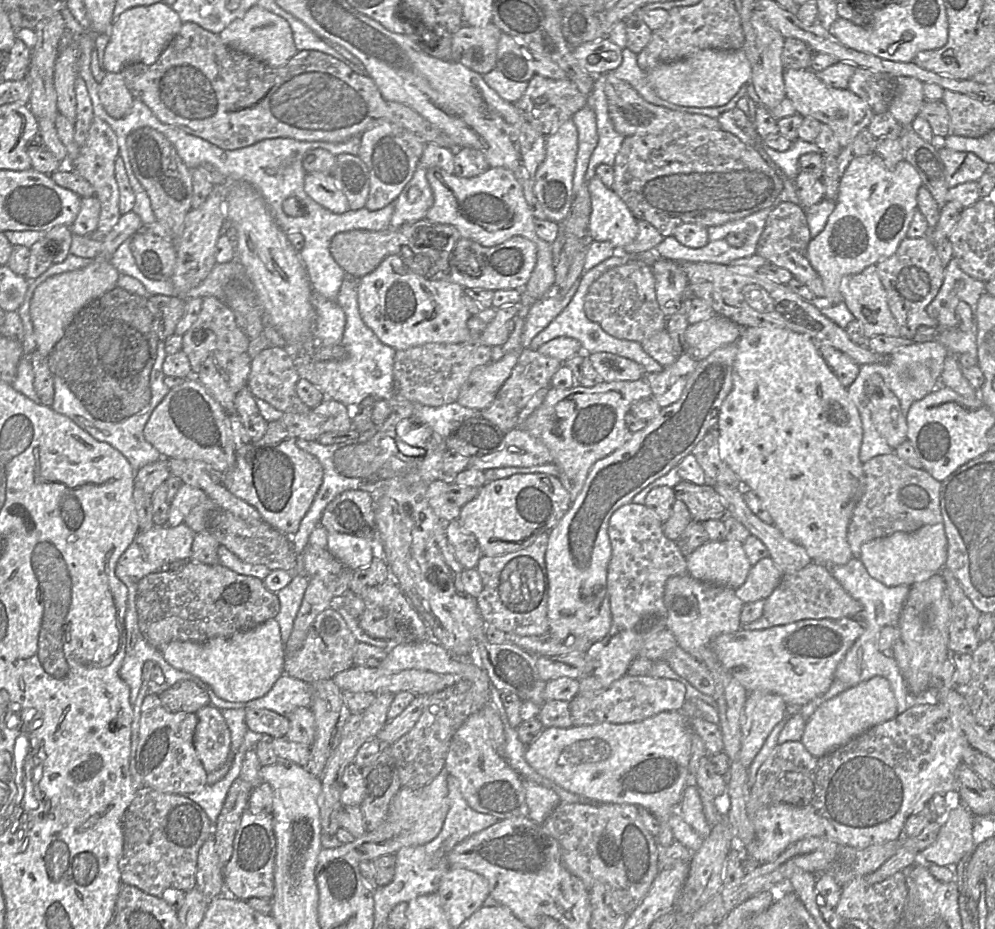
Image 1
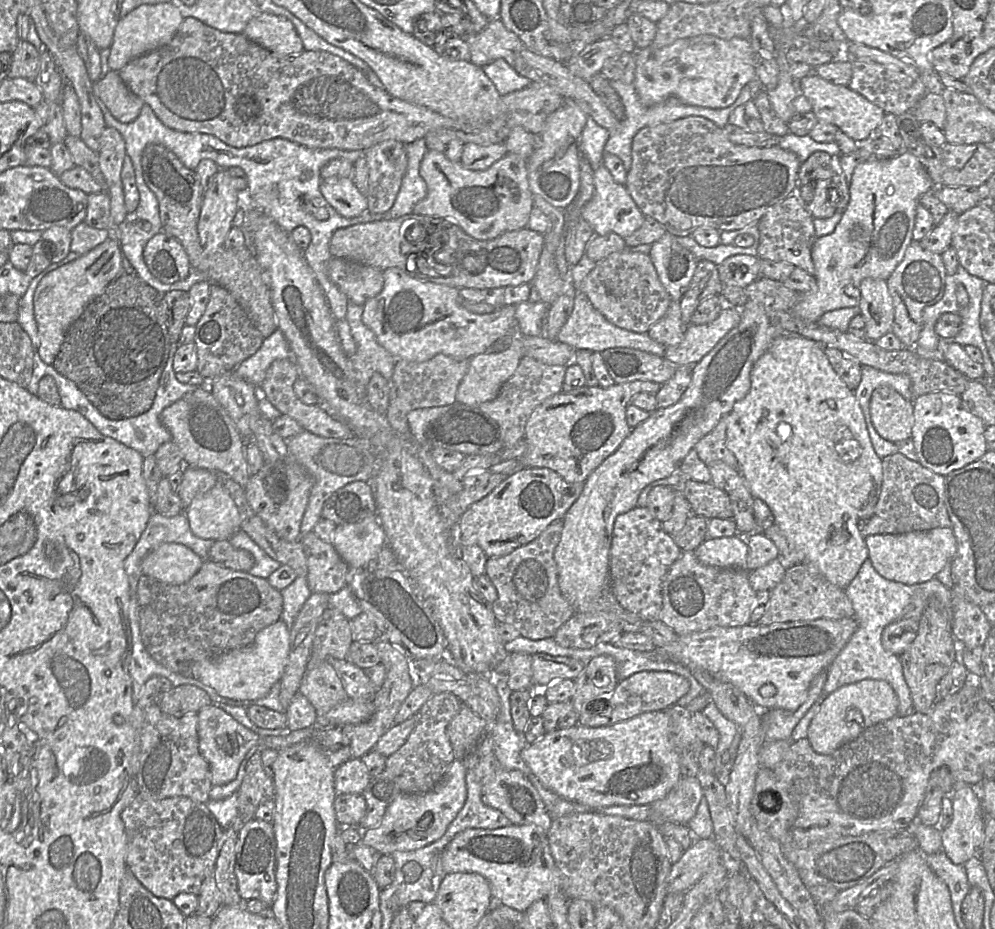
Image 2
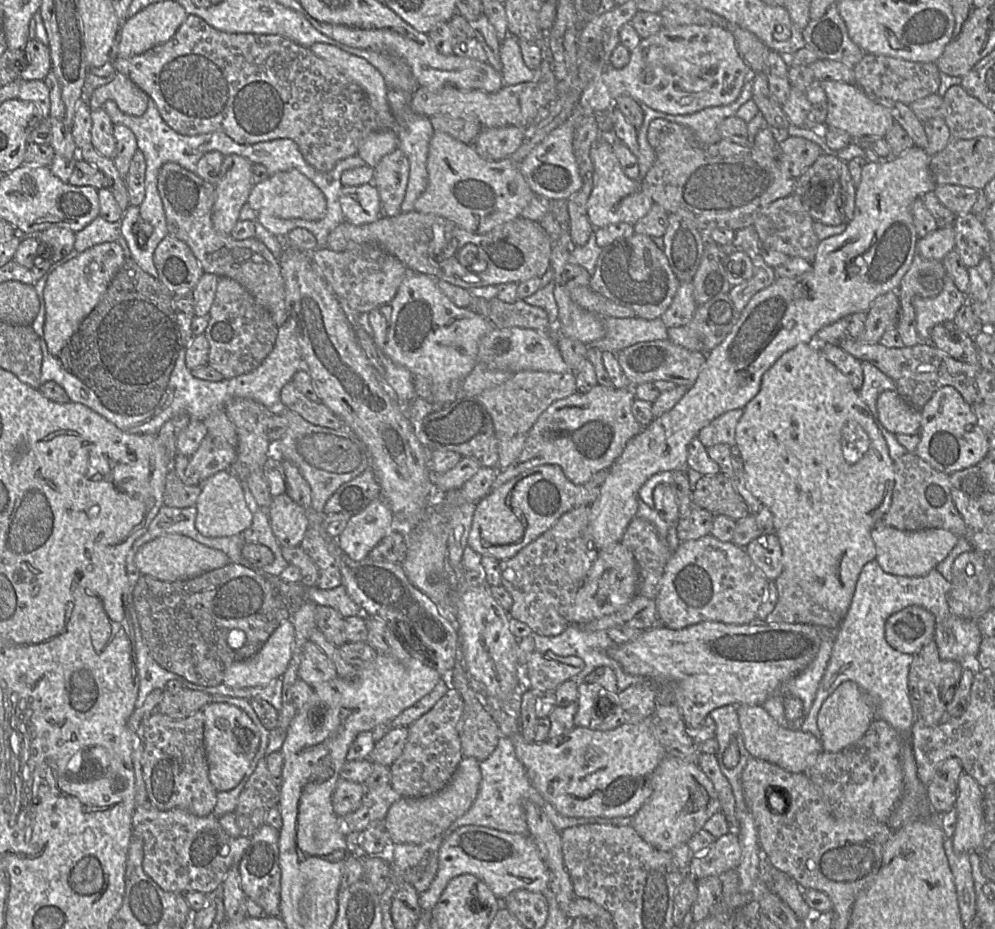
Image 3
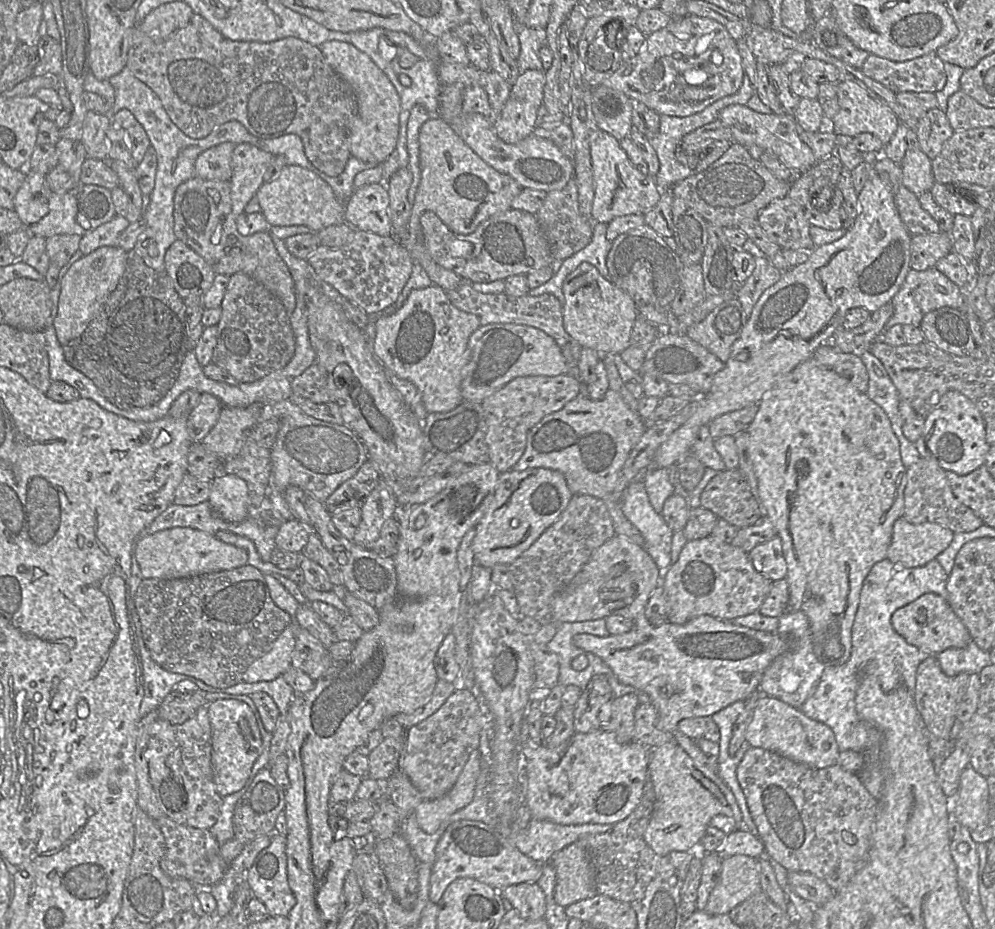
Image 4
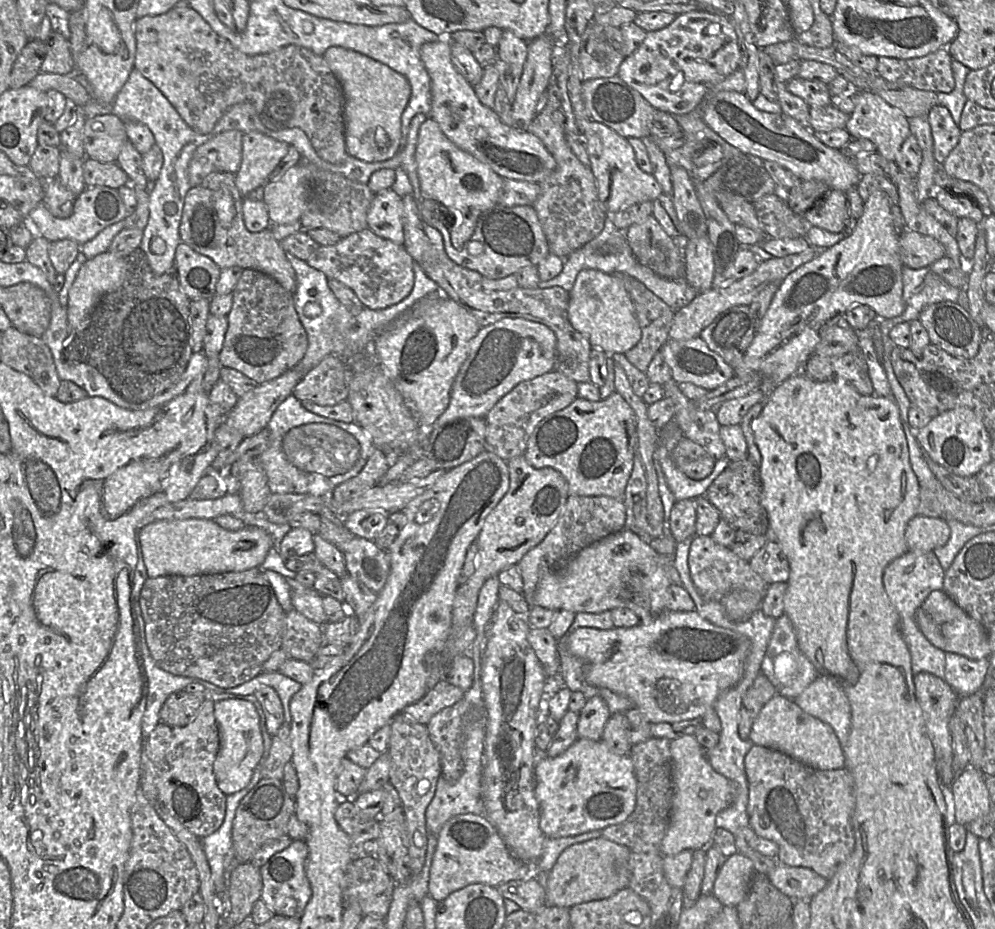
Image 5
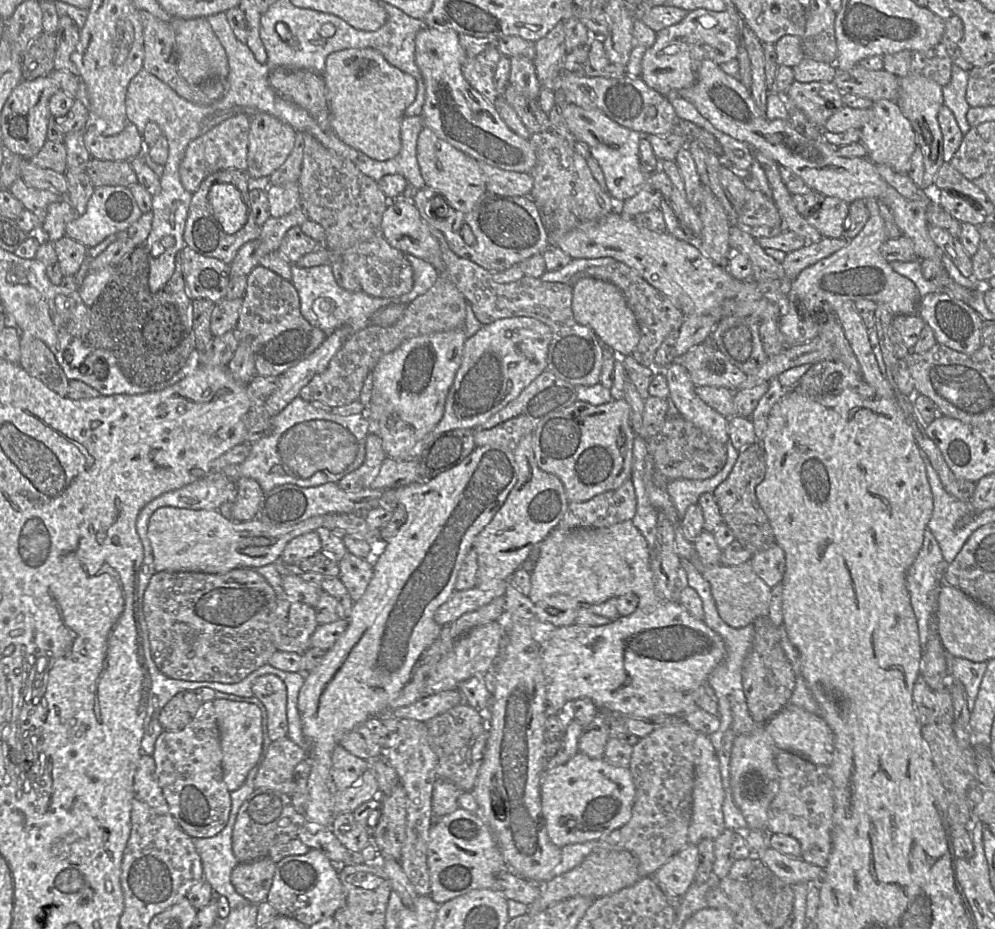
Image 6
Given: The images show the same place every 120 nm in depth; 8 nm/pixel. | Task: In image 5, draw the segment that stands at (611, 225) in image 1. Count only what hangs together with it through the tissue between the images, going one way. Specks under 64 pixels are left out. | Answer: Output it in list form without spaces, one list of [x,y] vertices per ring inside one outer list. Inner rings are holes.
[[[591,119],[587,121],[582,138],[590,160],[589,168],[596,179],[599,200],[608,214],[614,214],[636,203],[654,201],[663,193],[653,174],[639,168],[634,150],[627,138]]]

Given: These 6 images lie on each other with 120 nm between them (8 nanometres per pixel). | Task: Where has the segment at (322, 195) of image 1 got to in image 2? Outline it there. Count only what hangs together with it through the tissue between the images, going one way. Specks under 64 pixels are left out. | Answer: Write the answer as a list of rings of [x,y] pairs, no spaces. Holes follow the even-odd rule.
[[[340,178],[335,183],[323,181],[320,190],[329,205],[345,218],[355,218],[368,211],[366,195],[358,190],[351,178]]]

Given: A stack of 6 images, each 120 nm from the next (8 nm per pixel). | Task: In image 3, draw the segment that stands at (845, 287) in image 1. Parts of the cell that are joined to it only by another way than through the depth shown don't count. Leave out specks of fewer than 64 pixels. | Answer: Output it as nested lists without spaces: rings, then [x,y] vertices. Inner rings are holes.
[[[897,290],[878,296],[867,311],[864,331],[856,339],[865,343],[879,343],[883,333],[896,327],[899,316],[899,296]]]

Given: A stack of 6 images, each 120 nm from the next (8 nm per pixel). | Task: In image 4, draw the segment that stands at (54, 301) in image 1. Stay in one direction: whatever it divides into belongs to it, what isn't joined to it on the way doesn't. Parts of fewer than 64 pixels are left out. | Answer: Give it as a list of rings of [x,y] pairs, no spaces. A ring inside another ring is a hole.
[[[118,246],[100,247],[74,262],[61,282],[57,314],[53,321],[62,346],[80,337],[117,287],[126,268],[127,252]]]

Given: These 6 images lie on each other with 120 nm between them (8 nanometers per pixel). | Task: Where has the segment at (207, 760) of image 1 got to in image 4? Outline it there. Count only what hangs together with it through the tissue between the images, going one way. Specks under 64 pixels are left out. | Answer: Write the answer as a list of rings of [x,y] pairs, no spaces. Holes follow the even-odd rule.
[[[236,699],[216,700],[207,705],[212,729],[211,764],[213,781],[221,797],[241,790],[262,752],[262,738],[250,707]]]

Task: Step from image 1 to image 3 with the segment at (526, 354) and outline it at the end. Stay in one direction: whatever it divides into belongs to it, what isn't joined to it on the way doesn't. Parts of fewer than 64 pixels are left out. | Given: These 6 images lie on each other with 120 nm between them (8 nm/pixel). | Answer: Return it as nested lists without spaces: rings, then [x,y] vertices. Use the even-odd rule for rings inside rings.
[[[523,370],[478,395],[479,401],[492,418],[498,439],[499,458],[496,469],[508,467],[519,457],[531,427],[551,404],[575,392],[576,376],[572,370],[565,373]]]

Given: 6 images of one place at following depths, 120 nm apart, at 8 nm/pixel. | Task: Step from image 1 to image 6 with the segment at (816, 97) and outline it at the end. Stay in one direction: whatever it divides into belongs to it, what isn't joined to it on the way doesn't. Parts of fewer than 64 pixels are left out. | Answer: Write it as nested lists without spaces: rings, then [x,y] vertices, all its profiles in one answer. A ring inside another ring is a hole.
[[[881,99],[873,102],[870,119],[861,128],[861,141],[867,149],[867,158],[874,164],[886,164],[898,173],[908,175],[911,156],[918,147],[910,121],[903,115],[896,101]]]

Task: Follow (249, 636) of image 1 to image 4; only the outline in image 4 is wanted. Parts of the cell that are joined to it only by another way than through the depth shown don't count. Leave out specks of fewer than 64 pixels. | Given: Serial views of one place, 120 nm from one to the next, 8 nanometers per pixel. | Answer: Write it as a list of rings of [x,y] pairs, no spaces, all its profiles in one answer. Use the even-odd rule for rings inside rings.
[[[295,622],[287,626],[268,652],[255,660],[243,674],[243,682],[272,681],[290,667],[295,647]]]

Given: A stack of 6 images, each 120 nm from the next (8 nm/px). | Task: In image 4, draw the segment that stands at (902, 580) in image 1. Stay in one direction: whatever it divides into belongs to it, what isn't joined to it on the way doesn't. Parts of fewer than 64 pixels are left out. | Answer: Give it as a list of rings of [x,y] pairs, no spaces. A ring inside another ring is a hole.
[[[899,518],[893,525],[887,550],[889,561],[904,568],[916,568],[935,560],[952,542],[954,533],[938,524],[912,524]]]

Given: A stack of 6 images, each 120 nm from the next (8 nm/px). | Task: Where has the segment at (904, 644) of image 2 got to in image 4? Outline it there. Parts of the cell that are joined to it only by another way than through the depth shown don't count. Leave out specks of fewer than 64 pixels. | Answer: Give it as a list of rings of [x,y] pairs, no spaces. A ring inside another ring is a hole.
[[[933,593],[924,594],[895,611],[891,624],[910,645],[931,655],[937,655],[948,648],[964,648],[971,641],[967,628],[951,609],[947,600]]]

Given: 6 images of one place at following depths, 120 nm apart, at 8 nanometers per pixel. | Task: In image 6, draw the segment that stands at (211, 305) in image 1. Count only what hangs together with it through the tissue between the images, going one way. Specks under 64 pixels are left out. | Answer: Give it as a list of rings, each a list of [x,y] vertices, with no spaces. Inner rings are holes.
[[[258,265],[249,273],[242,299],[239,319],[233,331],[239,343],[250,339],[256,375],[279,376],[307,358],[327,337],[324,331],[303,317],[299,295],[292,282],[265,267]]]

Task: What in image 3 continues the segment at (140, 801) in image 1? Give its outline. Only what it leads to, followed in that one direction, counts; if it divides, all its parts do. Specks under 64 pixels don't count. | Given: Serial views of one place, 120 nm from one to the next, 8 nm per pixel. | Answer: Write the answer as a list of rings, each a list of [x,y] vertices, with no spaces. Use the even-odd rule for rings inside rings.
[[[150,802],[138,804],[132,816],[132,836],[143,841],[143,870],[164,891],[186,893],[197,891],[212,894],[218,891],[228,871],[238,867],[250,844],[251,836],[231,837],[221,827],[212,813],[205,817],[195,816],[182,809],[159,810]]]

